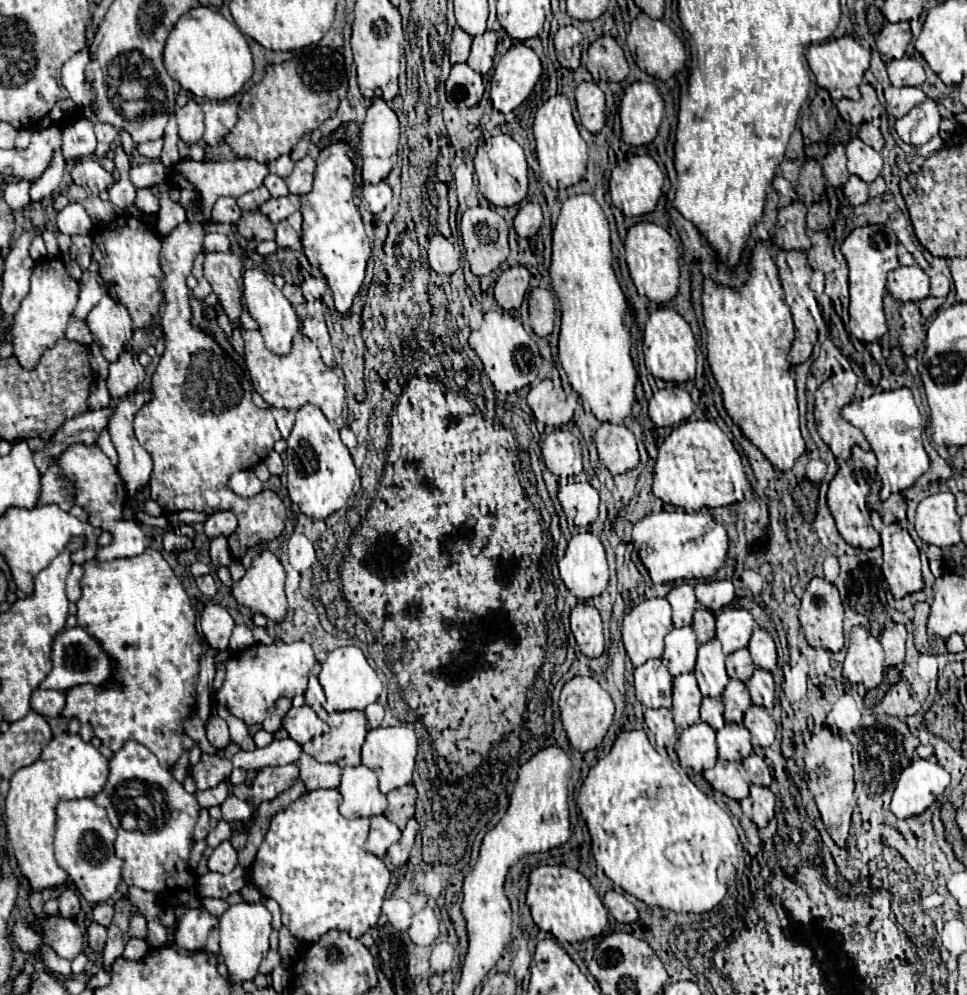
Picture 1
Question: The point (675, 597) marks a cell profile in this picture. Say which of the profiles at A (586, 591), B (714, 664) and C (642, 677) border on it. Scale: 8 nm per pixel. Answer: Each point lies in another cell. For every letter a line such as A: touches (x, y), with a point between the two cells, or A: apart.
A: apart
B: apart
C: apart

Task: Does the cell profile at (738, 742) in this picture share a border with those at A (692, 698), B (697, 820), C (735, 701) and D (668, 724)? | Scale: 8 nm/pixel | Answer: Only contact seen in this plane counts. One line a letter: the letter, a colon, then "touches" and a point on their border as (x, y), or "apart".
A: apart
B: apart
C: touches (734, 722)
D: apart

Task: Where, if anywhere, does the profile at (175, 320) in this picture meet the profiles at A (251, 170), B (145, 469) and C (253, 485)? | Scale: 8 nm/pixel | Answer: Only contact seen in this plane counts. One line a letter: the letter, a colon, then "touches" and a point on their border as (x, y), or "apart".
A: touches (193, 221)
B: touches (138, 439)
C: touches (238, 494)

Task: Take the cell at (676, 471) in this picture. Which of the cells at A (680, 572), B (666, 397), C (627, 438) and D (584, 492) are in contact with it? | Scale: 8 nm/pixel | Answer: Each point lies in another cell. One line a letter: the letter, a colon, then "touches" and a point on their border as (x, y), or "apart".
A: touches (691, 511)
B: touches (682, 421)
C: apart
D: apart

